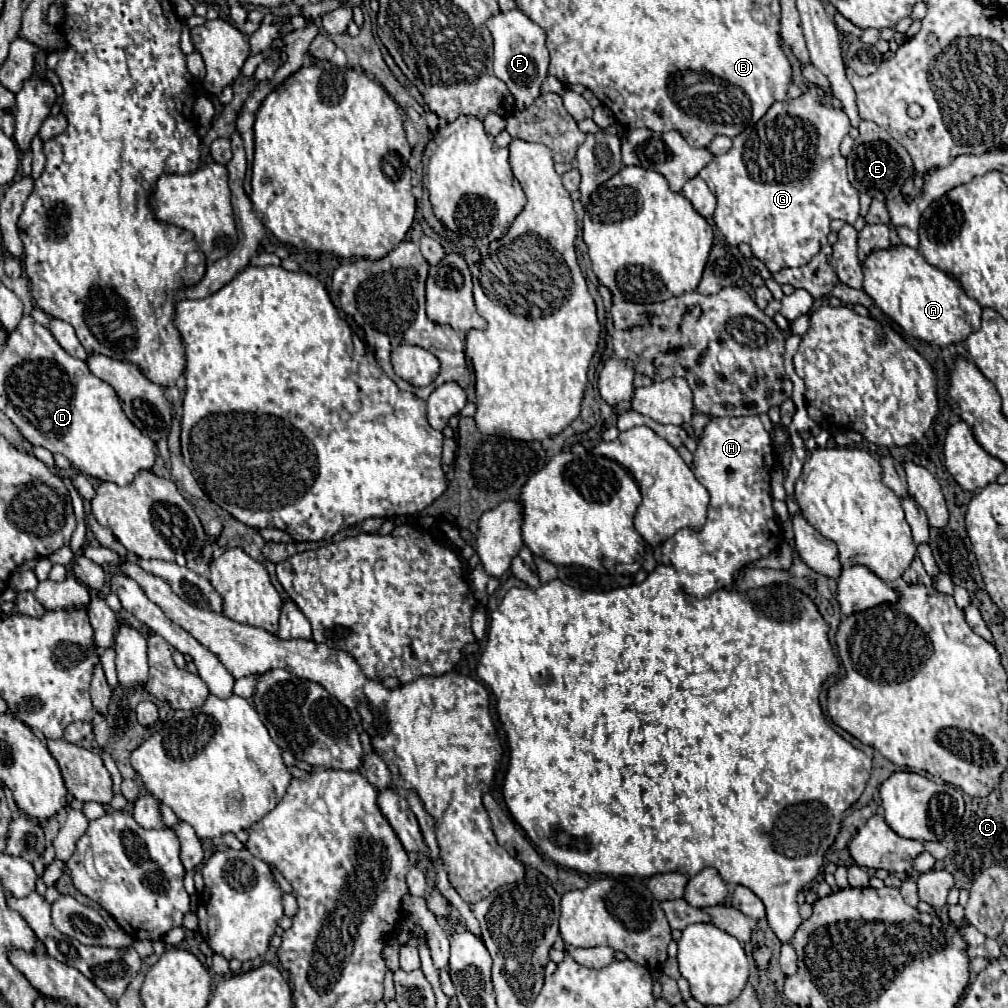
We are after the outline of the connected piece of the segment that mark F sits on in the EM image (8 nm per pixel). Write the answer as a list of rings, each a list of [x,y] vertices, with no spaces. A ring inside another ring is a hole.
[[[520,10],[500,12],[486,20],[488,30],[494,38],[494,74],[506,82],[508,90],[516,98],[514,106],[530,106],[530,102],[540,94],[540,86],[546,78],[548,66],[548,50],[546,50],[546,34],[544,30],[532,22]]]

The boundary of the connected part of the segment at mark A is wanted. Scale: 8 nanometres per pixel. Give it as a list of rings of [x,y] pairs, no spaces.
[[[896,244],[886,250],[874,250],[862,262],[862,272],[862,290],[886,316],[896,320],[902,330],[914,338],[950,346],[964,342],[968,334],[980,326],[980,304],[964,292],[952,274],[928,264],[916,248]]]

